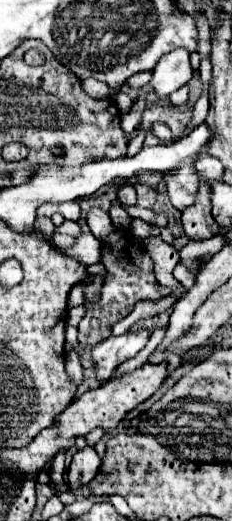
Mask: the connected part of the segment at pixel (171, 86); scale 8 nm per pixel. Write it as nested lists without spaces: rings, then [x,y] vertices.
[[[175,49],[165,53],[151,73],[151,81],[145,85],[147,91],[153,91],[157,97],[169,97],[173,91],[189,83],[191,63],[187,49]]]

